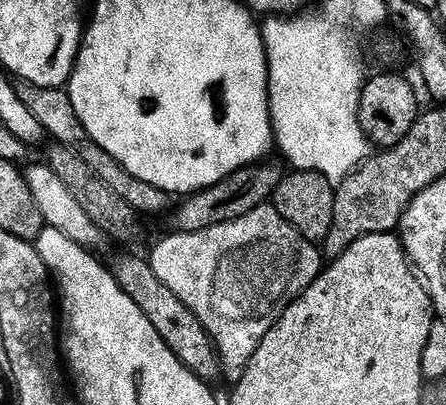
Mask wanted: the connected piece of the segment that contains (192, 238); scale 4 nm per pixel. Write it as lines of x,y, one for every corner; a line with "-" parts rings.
269,201
233,221
200,231
172,230
149,254
153,273
185,301
215,342
222,378
234,381
245,373
261,337
302,291
319,276
321,251
310,243

